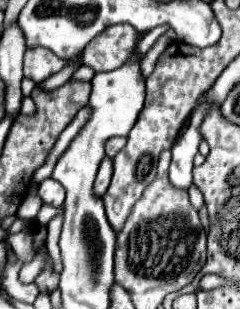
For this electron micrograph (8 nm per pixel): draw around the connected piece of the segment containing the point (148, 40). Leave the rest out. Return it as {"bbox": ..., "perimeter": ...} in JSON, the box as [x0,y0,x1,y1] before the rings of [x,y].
{"bbox":[137,26,167,56],"perimeter":[[[159,26],[159,28],[155,28],[155,30],[151,30],[151,32],[147,32],[141,40],[139,40],[139,44],[137,44],[137,50],[139,50],[139,56],[145,56],[147,54],[147,50],[155,44],[155,40],[163,34],[167,30],[167,26]]]}

